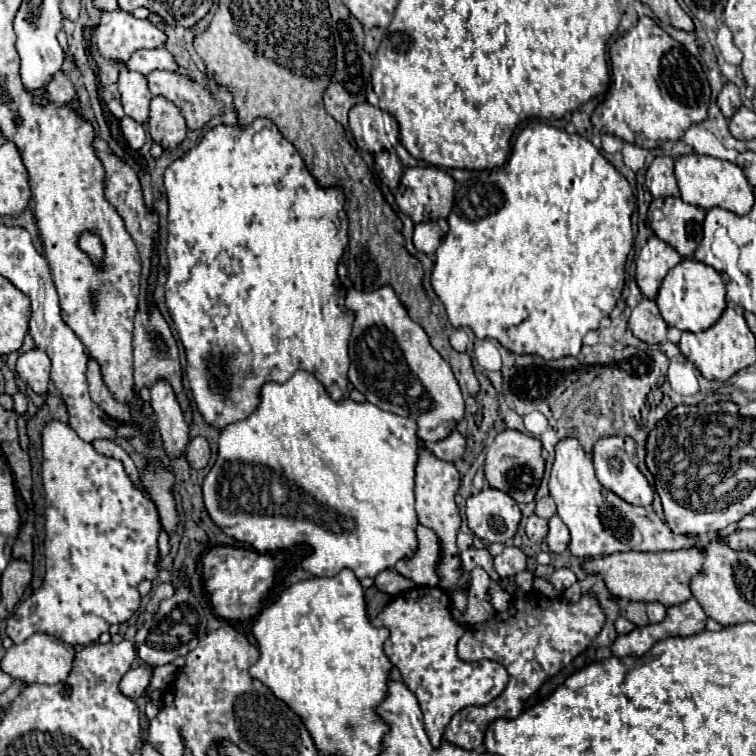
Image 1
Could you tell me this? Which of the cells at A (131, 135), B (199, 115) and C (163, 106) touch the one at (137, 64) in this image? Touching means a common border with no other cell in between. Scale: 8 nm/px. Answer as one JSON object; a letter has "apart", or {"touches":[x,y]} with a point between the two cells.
{"A":"apart","B":{"touches":[160,69]},"C":"apart"}

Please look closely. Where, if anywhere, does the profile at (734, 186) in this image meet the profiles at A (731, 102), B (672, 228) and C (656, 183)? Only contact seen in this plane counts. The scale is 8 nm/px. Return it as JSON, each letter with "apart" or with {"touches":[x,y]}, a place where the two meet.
{"A":"apart","B":{"touches":[692,204]},"C":{"touches":[675,178]}}

